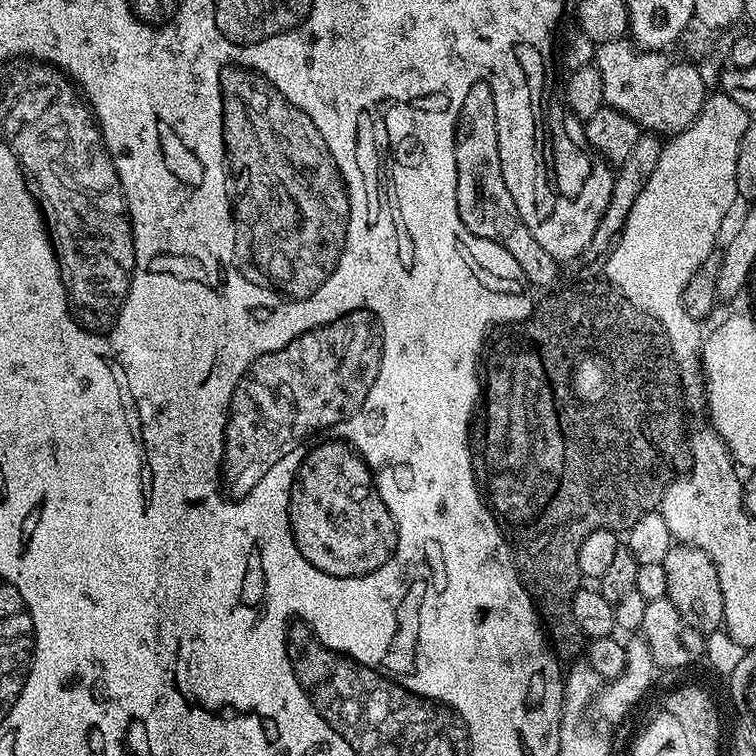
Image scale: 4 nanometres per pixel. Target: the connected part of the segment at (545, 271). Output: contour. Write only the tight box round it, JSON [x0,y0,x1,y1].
[454,82,558,289]

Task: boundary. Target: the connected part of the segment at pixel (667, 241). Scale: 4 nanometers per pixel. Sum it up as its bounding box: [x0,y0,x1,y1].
[603,94,750,316]

